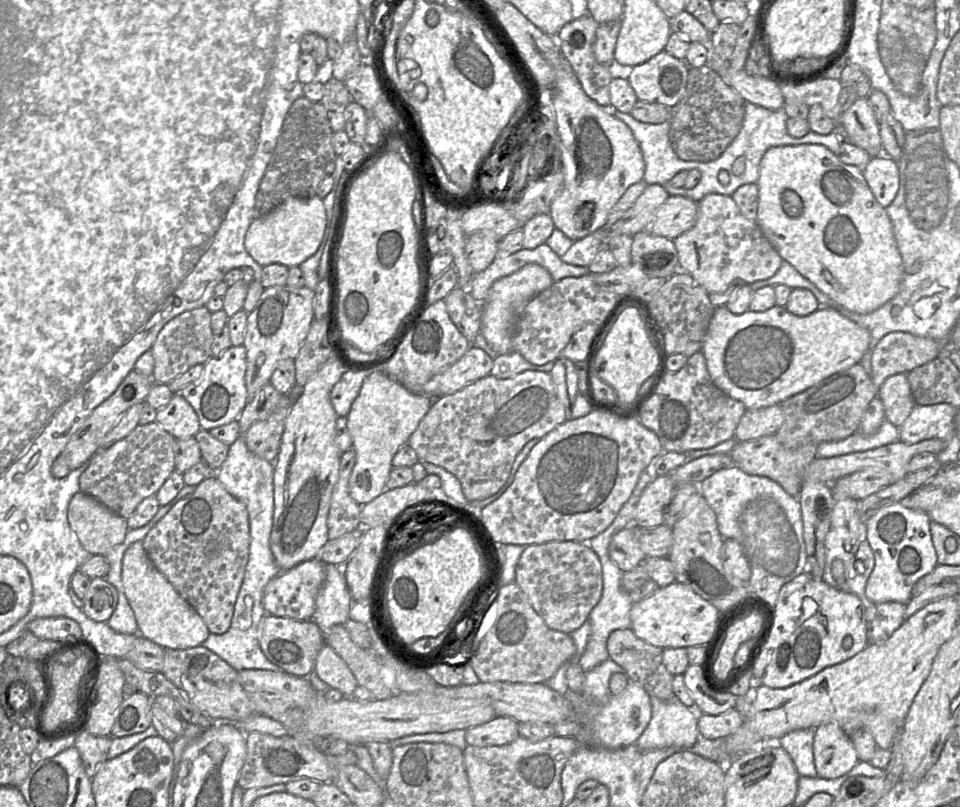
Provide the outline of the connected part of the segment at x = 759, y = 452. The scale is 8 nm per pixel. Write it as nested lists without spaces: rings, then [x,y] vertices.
[[[776,435],[760,437],[745,442],[736,442],[735,446],[729,453],[733,464],[750,475],[765,476],[778,483],[789,495],[798,498],[800,488],[803,482],[803,474],[807,465],[817,457],[818,443],[807,443],[798,448],[787,448],[782,445]]]

